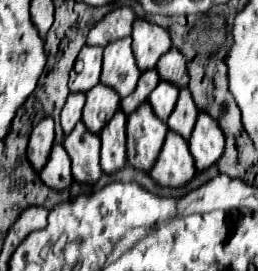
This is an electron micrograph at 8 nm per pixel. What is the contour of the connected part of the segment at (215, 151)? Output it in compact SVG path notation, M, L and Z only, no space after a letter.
M205 110L199 112L197 124L189 138L189 148L195 158L197 170L209 168L223 154L225 136L223 136L219 124Z

